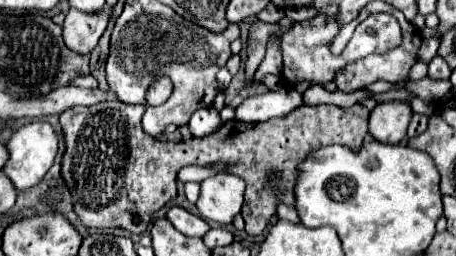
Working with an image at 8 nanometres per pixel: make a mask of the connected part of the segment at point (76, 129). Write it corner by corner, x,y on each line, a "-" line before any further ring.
104,101
90,107
72,107
60,115
60,127
64,135
64,155
62,155
62,179
72,191
72,205
88,229
124,229
134,235
142,235
156,211
160,211
166,203
176,199
176,175
186,165
224,165
226,173
232,173
246,183
242,217
246,221
246,233
250,237
262,235
268,227
270,219
276,215
276,207
280,203
294,207
294,187
300,175
300,163
316,149
328,145
346,145
352,151
358,151
362,139
368,133
368,109
360,103
344,109
338,105
300,105
286,117
268,119
262,123
242,123
242,121
226,121
214,133
206,137
192,137
188,141
172,143
160,141
142,131
142,105
128,105
120,101

